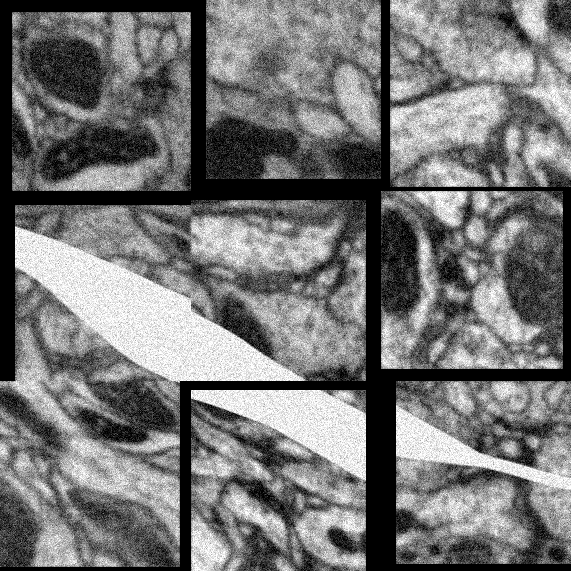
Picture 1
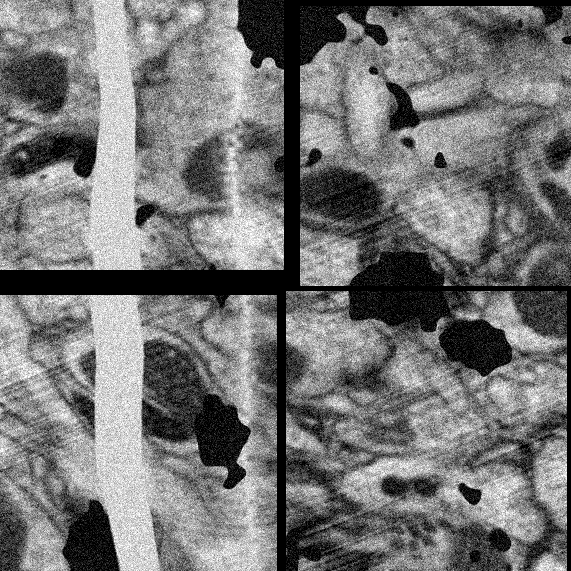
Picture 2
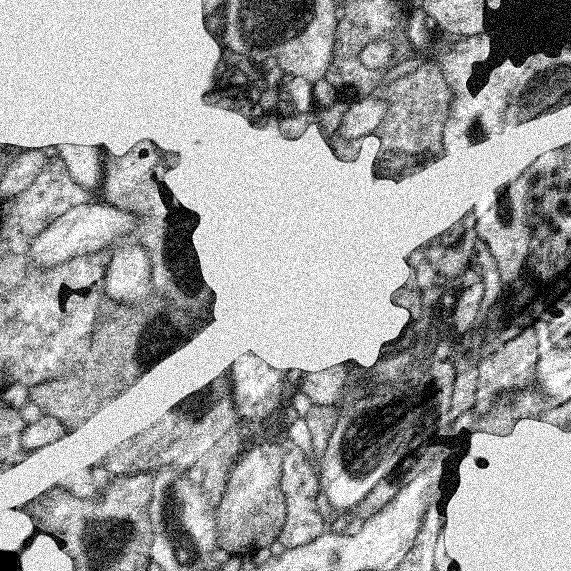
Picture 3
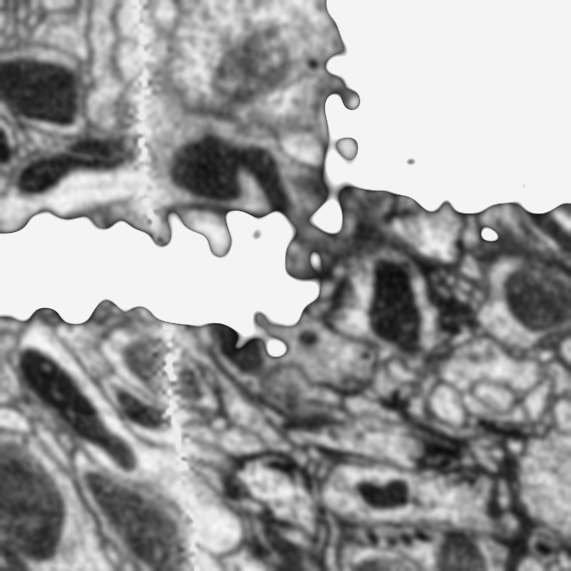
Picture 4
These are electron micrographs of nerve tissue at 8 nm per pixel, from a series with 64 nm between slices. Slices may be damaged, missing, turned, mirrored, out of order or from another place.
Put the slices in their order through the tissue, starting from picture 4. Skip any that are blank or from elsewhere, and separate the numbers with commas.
4, 1, 2, 3

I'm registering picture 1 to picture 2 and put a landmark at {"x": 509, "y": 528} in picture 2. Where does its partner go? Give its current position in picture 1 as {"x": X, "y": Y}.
{"x": 502, "y": 535}

